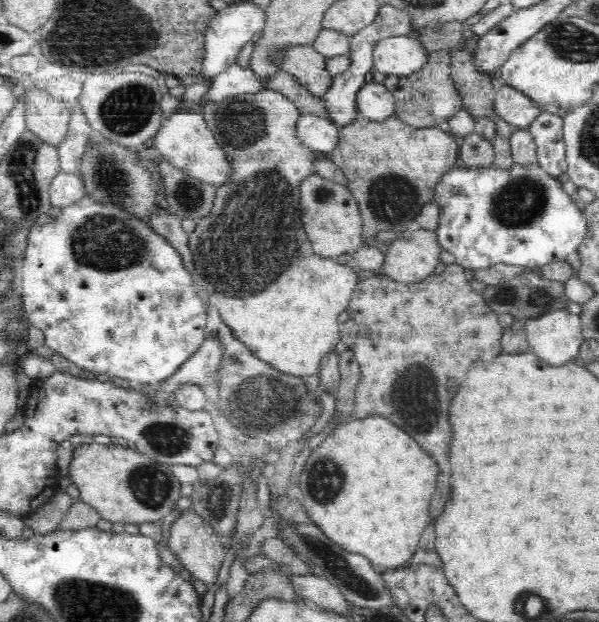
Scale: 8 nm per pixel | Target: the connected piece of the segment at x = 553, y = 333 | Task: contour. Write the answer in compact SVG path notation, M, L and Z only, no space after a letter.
M557 309L523 322L527 341L536 355L551 366L578 360L583 341L581 318Z

